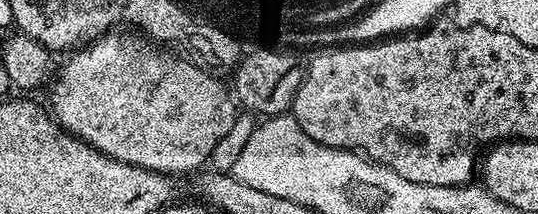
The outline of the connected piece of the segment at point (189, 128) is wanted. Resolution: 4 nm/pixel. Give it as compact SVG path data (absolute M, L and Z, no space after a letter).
M115 34L102 35L95 42L64 58L67 60L59 76L58 71L54 76L55 84L54 79L50 84L49 111L55 122L68 135L82 139L100 154L133 167L143 167L146 171L178 177L186 171L195 171L201 165L203 167L213 153L214 146L225 133L229 133L237 118L237 107L232 96L223 92L219 84L222 82L218 78L212 77L194 62L174 59L167 52L170 50L146 38L139 37L137 41L127 42L123 36Z

